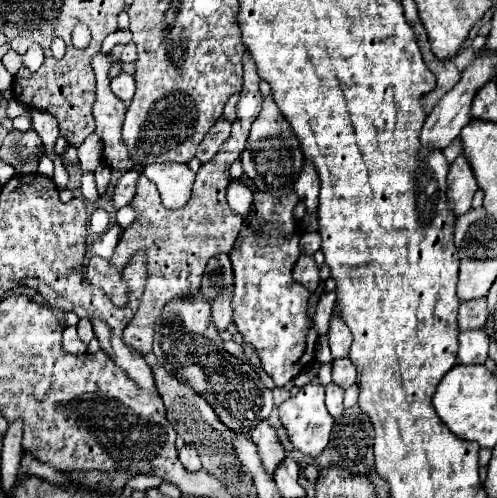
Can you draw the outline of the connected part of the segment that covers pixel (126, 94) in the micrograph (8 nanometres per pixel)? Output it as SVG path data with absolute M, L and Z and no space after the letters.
M118 74L116 78L112 78L112 82L110 82L110 88L112 88L112 92L116 94L116 98L120 98L120 100L124 100L126 104L132 100L132 96L134 96L134 78L130 76L130 74Z

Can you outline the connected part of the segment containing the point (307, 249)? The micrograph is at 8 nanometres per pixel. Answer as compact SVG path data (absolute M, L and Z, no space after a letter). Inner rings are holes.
M303 232L300 236L300 250L306 256L312 256L320 248L321 237L318 232Z

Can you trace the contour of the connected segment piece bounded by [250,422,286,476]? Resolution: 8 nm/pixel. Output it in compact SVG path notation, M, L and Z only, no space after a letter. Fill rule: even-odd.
M260 422L254 430L252 430L252 442L258 446L258 452L260 452L260 460L264 464L264 470L270 472L270 476L274 476L276 468L280 466L280 460L284 460L284 448L280 446L278 442L278 436L276 432L266 424L266 422Z

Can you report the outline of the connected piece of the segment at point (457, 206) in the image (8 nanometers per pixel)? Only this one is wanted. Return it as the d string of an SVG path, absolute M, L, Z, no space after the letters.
M464 156L456 158L448 172L448 208L452 208L452 214L456 218L470 210L472 196L476 190L478 186L468 160Z

